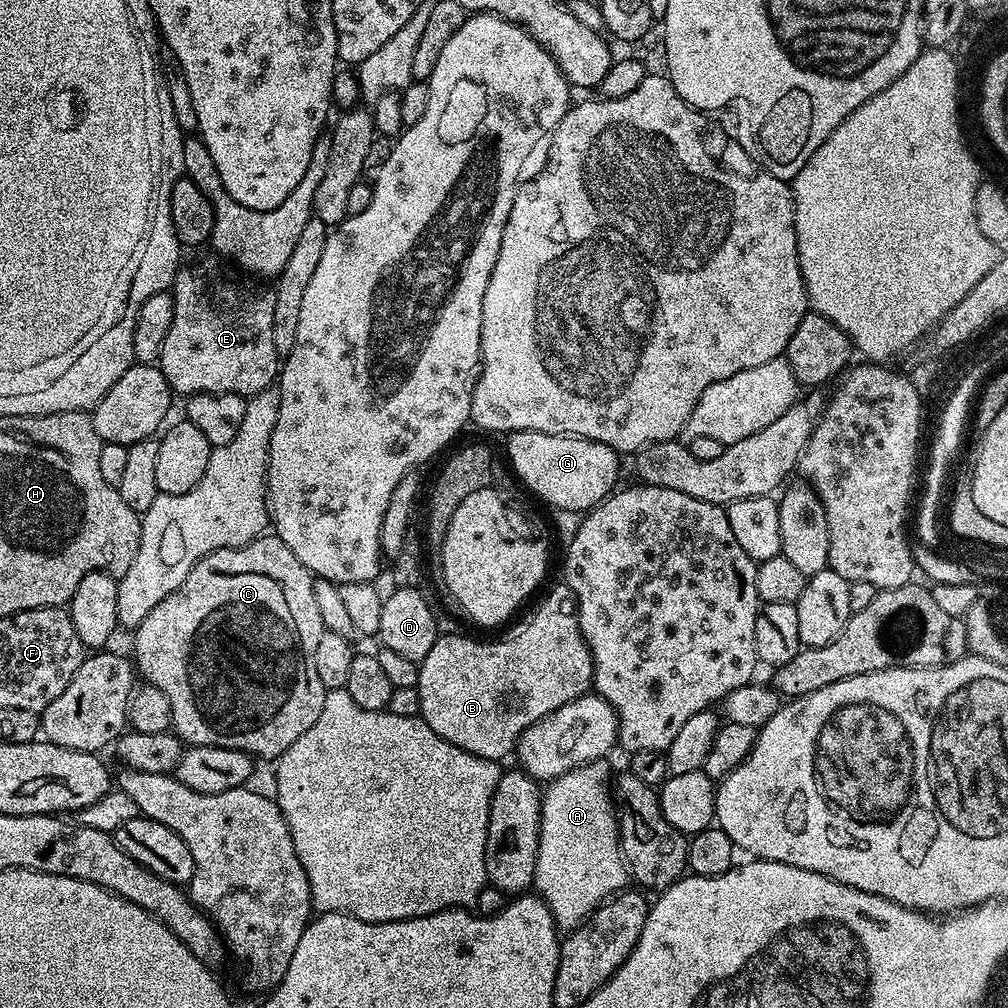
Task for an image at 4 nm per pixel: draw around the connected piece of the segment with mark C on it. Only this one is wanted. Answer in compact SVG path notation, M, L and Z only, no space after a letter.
M265 534L256 537L248 544L243 544L240 548L219 548L206 554L190 570L190 574L186 574L182 586L178 586L178 590L174 590L166 598L162 598L162 602L158 602L158 606L154 606L154 610L150 610L150 614L146 614L146 618L142 618L142 622L134 630L134 636L136 636L135 667L147 683L153 684L158 690L162 690L162 694L166 694L172 715L171 731L175 732L185 745L233 748L247 752L253 758L261 756L262 759L272 762L290 746L294 746L294 742L298 742L298 738L302 738L302 734L306 734L306 730L310 730L310 726L314 726L314 722L318 722L318 714L322 714L322 702L326 689L324 683L315 674L310 675L309 661L300 660L300 632L295 628L296 616L292 613L291 606L288 605L287 594L284 593L285 584L290 595L311 597L313 579L308 568L302 566L302 562L298 562L298 558L294 558L294 550L290 550L290 546L286 546L286 542L282 542L274 534Z

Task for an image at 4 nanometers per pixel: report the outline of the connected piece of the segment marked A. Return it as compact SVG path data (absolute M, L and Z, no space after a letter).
M584 764L570 770L551 781L542 792L534 888L560 930L577 928L604 901L611 900L617 892L625 891L627 884L624 883L629 883L630 880L628 865L624 863L624 853L620 850L618 816L614 811L614 800L610 795L610 776L608 780L608 768L605 764Z

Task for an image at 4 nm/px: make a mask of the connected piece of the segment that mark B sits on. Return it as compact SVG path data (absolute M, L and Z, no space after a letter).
M563 582L557 584L557 588L550 589L548 597L537 606L536 613L525 622L524 629L521 632L514 633L513 636L506 637L505 640L471 640L468 636L437 635L434 646L430 646L430 654L426 654L426 658L419 661L420 673L415 687L418 702L420 703L419 717L427 722L430 730L434 730L434 734L446 738L446 742L450 742L478 758L500 762L503 761L503 756L511 757L515 753L518 738L530 725L546 718L554 710L558 710L558 706L570 702L576 696L585 695L592 688L592 655L586 646L584 636L580 632L580 623L576 617L576 602L573 599L572 589Z

